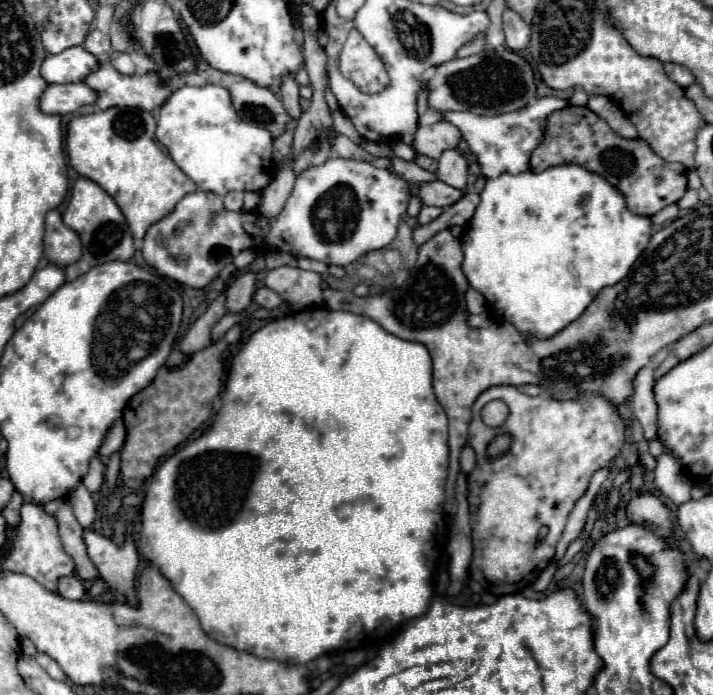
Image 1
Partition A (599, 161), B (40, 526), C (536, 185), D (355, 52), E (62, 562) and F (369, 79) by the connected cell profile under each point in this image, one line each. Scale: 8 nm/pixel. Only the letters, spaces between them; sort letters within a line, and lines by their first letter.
A
B E
C
D F

